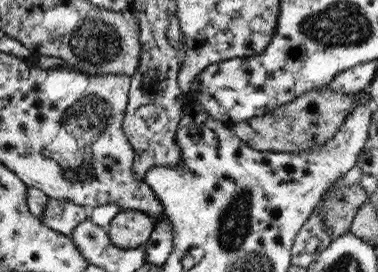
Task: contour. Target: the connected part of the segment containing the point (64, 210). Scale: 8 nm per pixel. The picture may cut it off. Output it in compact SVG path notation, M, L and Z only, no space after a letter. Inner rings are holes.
M48 199L41 221L51 228L70 236L71 232L88 218L82 206L62 199Z

